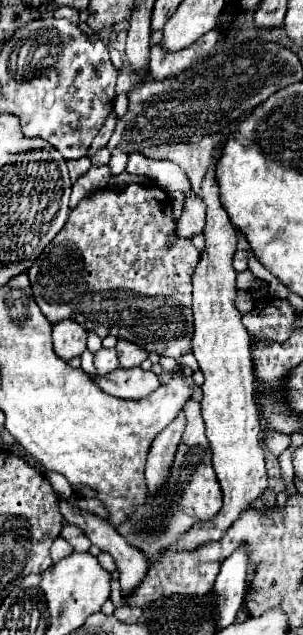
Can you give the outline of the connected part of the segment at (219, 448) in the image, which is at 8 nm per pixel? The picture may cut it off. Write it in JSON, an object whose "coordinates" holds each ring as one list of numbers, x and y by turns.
{"coordinates":[[231,132,219,134,215,142,213,162,207,168,207,174,201,184,201,198,207,206,205,220,205,250,201,252,199,264,193,274,193,354,199,362,201,372,205,374,203,400,201,410,205,418,205,432,213,450,213,468,217,472,217,480,223,490,223,508,213,520,205,520,193,524,187,532,183,532,175,544,179,552,193,552,207,542,223,538,227,528,247,512,253,502,267,488,267,470,265,470,265,454,259,440,261,418,255,404,255,378,253,378,253,360,251,360,251,338,249,332,241,324,241,312,235,306,237,286,235,286,235,268,231,264,233,254,237,250,237,228,231,224,227,210,219,198,219,184,215,178,215,168,223,152,223,144]]}

